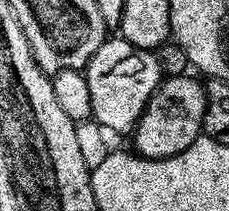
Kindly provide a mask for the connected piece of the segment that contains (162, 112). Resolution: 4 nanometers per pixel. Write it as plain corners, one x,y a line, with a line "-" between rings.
190,73
172,78
164,77
149,104
145,104
143,115
135,125
133,139
135,138
134,153
143,158
168,158
177,156
177,152
185,152
193,140
203,134
203,117
207,107
207,92
204,83
198,77
191,78

